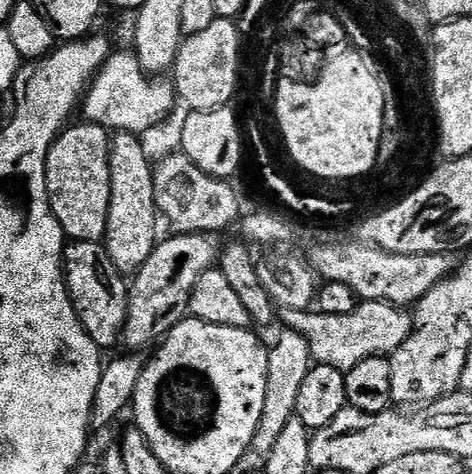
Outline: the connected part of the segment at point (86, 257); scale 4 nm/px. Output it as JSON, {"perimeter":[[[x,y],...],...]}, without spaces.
{"perimeter":[[[72,241],[65,246],[64,283],[68,286],[68,295],[76,315],[82,321],[86,333],[101,349],[119,344],[124,337],[126,313],[128,312],[128,288],[125,276],[120,274],[114,261],[106,253],[103,242],[81,243]]]}

